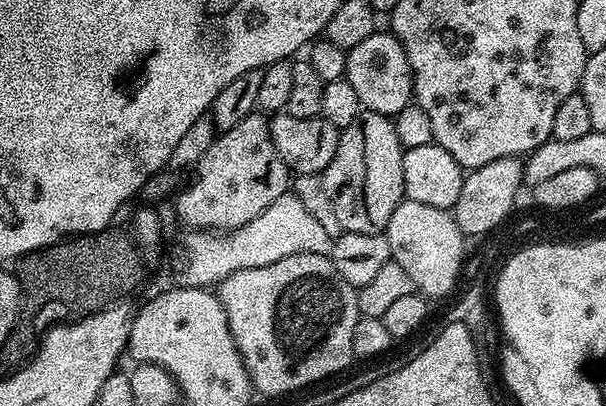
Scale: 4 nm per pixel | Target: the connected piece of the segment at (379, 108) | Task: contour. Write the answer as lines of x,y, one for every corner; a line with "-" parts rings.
376,29
360,45
346,53
345,79
356,89
363,108
381,115
395,116
412,101
414,74
410,71
408,57
397,37
386,29

